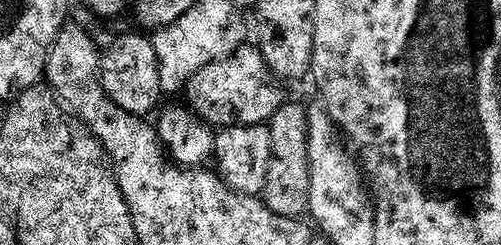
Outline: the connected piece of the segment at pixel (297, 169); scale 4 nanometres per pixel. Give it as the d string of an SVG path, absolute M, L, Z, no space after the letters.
M284 100L266 122L271 144L269 171L261 194L271 211L286 217L302 218L309 203L309 159L307 158L307 109L299 101Z

